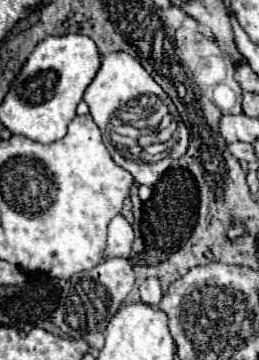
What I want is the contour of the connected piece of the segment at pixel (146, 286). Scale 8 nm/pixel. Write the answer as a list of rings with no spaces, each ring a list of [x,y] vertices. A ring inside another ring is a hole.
[[[148,277],[140,283],[140,299],[148,305],[158,305],[162,299],[162,287],[158,277]]]

